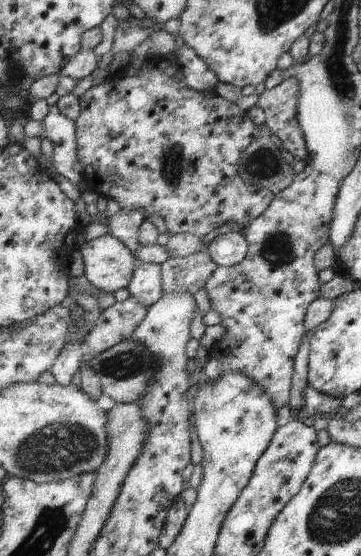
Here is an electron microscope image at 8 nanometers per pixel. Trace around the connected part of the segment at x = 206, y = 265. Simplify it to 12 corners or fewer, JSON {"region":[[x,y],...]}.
{"region":[[208,250],[161,264],[164,295],[195,295],[218,266]]}

